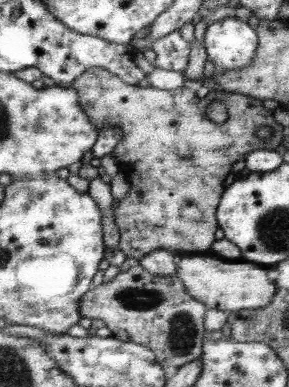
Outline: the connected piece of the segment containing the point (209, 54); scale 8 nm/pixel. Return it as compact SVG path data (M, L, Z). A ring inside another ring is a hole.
M228 16L206 27L203 42L207 61L229 71L243 69L253 61L258 38L252 22Z

